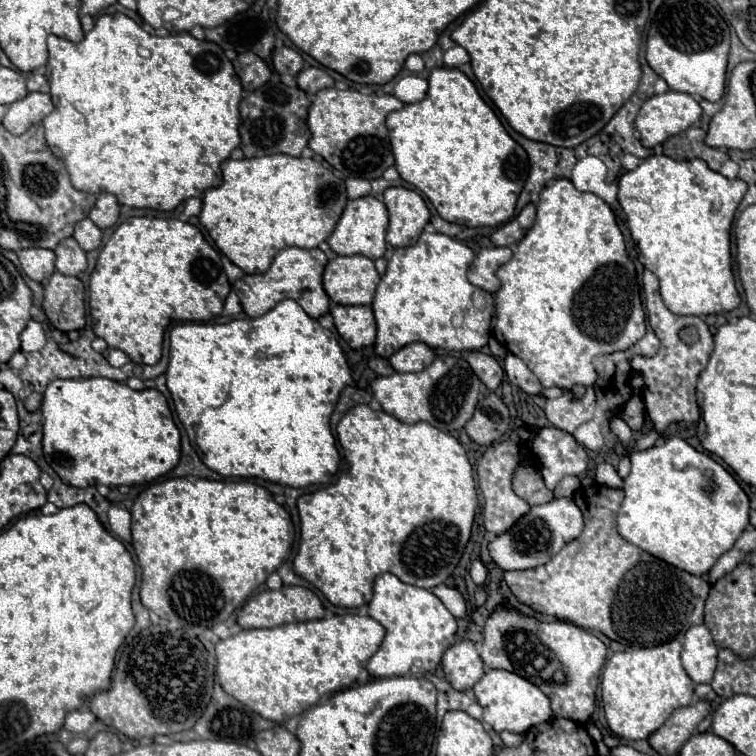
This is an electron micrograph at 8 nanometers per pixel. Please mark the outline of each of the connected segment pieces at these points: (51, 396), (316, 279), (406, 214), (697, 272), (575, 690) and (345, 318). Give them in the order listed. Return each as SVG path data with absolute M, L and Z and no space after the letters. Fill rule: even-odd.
M106 377L90 379L56 379L52 381L42 399L44 417L44 459L58 473L64 483L74 487L88 485L140 485L158 479L176 467L180 459L180 433L172 421L172 413L164 395L156 389L134 391L126 383L116 383Z
M286 247L274 257L274 261L266 273L244 275L242 279L234 281L232 289L238 295L240 305L248 317L264 315L276 303L280 303L280 299L296 299L296 303L300 303L300 307L304 307L304 311L308 315L312 315L312 319L318 319L318 317L326 315L330 309L330 299L322 287L322 271L324 271L326 261L328 259L320 249Z
M388 187L384 191L384 205L390 215L386 243L392 247L412 247L430 219L424 199L412 189Z
M652 155L636 169L626 171L618 181L618 203L626 213L632 239L638 245L638 259L660 279L660 295L674 315L712 315L732 311L740 305L732 263L730 263L730 227L748 185L740 179L726 179L708 169L702 159L674 161L666 155Z
M496 609L484 629L484 643L480 647L480 657L490 669L506 669L512 671L548 695L554 717L566 717L578 723L586 723L596 707L596 687L598 687L598 677L601 677L602 666L606 661L607 648L596 635L585 629L580 629L568 621L550 621L542 623L536 619L528 619L524 615L518 615L516 611L506 611L506 609ZM556 675L564 675L564 683L556 683Z
M334 305L330 311L334 319L334 327L338 335L352 347L368 347L376 339L376 323L372 309L366 305L350 307L350 305Z

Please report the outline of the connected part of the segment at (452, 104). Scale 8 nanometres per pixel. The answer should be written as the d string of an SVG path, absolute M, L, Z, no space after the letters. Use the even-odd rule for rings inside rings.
M432 69L428 93L422 101L404 105L386 117L396 169L404 181L422 191L436 207L438 215L450 223L466 227L496 227L515 215L516 202L528 177L526 151L506 133L496 113L478 95L474 83L458 69Z

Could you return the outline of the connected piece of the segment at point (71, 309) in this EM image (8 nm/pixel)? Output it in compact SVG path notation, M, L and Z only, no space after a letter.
M56 271L44 287L42 309L54 329L62 333L80 331L86 323L82 281Z

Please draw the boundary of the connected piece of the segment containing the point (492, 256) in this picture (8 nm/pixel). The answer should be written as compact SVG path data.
M490 247L482 249L468 269L468 281L488 293L496 293L500 289L500 281L494 275L498 267L502 267L508 259L512 259L512 251L508 247Z

